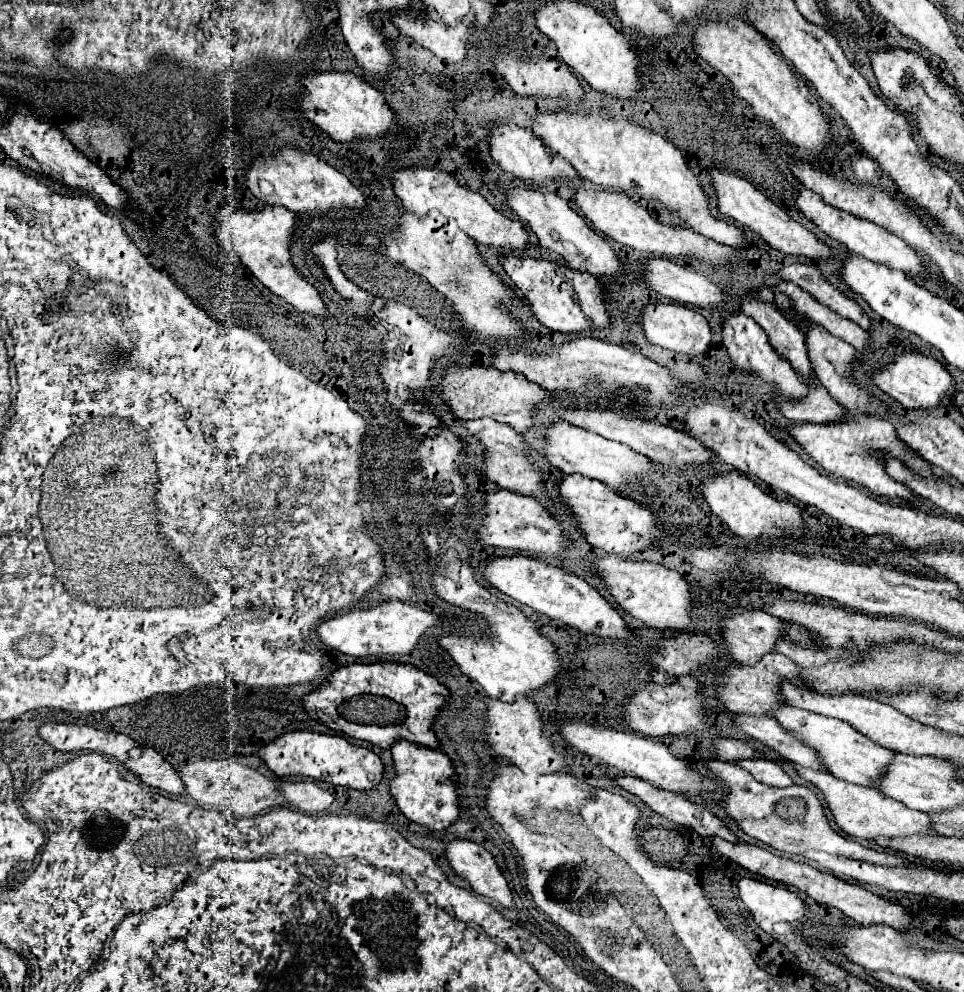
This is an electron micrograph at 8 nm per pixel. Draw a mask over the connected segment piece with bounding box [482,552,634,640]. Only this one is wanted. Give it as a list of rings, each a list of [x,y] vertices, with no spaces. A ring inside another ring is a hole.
[[[516,552],[512,556],[492,556],[486,560],[482,576],[498,592],[518,600],[520,604],[534,608],[536,612],[548,618],[556,618],[572,628],[578,628],[580,632],[596,634],[602,638],[618,638],[618,640],[632,640],[634,636],[632,630],[626,628],[622,616],[604,600],[604,596],[600,596],[598,590],[594,590],[582,578],[562,568],[550,566],[538,558],[532,558],[528,554]]]

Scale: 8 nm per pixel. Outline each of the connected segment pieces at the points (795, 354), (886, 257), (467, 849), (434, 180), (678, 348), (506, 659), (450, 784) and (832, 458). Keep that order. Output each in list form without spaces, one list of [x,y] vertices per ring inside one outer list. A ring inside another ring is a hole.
[[[742,300],[740,310],[762,326],[774,350],[784,356],[802,378],[812,376],[812,366],[804,346],[804,334],[796,324],[780,316],[780,310],[772,308],[772,304],[764,304],[764,300]]]
[[[804,186],[798,188],[794,206],[812,224],[816,224],[822,232],[826,232],[830,238],[842,242],[844,246],[848,246],[852,252],[856,252],[860,256],[866,256],[872,262],[884,262],[884,264],[888,264],[894,270],[906,272],[908,276],[922,276],[922,278],[926,278],[926,270],[924,270],[924,266],[920,262],[920,256],[912,248],[908,248],[908,244],[904,244],[898,236],[892,236],[888,230],[884,230],[884,228],[880,228],[880,226],[876,226],[876,224],[872,224],[868,220],[860,220],[860,218],[856,218],[856,216],[852,216],[852,214],[848,214],[844,210],[838,210],[838,208],[826,204],[820,194],[816,194],[816,192],[812,192],[812,190],[804,188]]]
[[[470,840],[446,844],[446,860],[454,874],[470,884],[476,894],[492,898],[502,906],[512,906],[512,890],[506,884],[494,856]]]
[[[404,168],[404,170],[392,170],[390,182],[396,192],[396,196],[402,200],[402,204],[410,212],[420,212],[426,208],[436,208],[442,216],[454,218],[458,222],[458,228],[466,232],[470,238],[474,238],[478,244],[494,246],[494,248],[526,248],[528,234],[524,226],[518,220],[510,220],[504,214],[496,212],[478,192],[462,188],[450,174],[436,170],[436,168]]]
[[[648,304],[642,310],[640,326],[650,344],[662,346],[672,352],[682,352],[682,354],[702,354],[702,356],[708,354],[712,330],[708,322],[692,308],[686,308],[682,304]]]
[[[418,528],[426,552],[434,554],[434,570],[430,572],[432,590],[444,602],[470,612],[472,616],[480,616],[486,620],[488,632],[484,636],[442,636],[438,644],[450,654],[456,666],[472,680],[476,680],[492,698],[500,698],[512,702],[518,694],[528,696],[530,692],[548,684],[558,672],[560,662],[556,658],[556,648],[550,640],[546,640],[538,626],[532,624],[518,608],[508,608],[502,600],[490,594],[482,584],[478,584],[472,576],[472,568],[468,566],[466,552],[456,542],[454,534],[432,536],[430,528]],[[520,638],[520,644],[518,644]]]
[[[396,740],[390,746],[394,760],[394,778],[390,780],[390,794],[396,800],[400,812],[430,830],[446,830],[458,820],[458,794],[456,794],[456,776],[452,762],[440,750],[430,750],[420,744],[406,740]]]
[[[868,414],[862,416],[852,416],[844,424],[828,424],[828,426],[814,426],[814,424],[788,424],[786,430],[790,436],[808,452],[808,456],[826,472],[844,478],[848,482],[856,482],[860,486],[866,486],[872,494],[876,496],[886,496],[886,498],[904,498],[904,500],[914,500],[914,494],[894,482],[886,472],[884,472],[884,456],[876,458],[874,450],[884,450],[890,456],[896,456],[908,464],[910,470],[914,470],[920,476],[934,476],[930,464],[922,460],[916,452],[912,452],[906,444],[902,444],[896,438],[896,430],[890,422],[872,418]]]

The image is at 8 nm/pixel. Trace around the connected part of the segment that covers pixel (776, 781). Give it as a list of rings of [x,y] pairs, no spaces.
[[[746,758],[746,760],[738,760],[736,764],[744,770],[748,770],[762,784],[780,788],[780,766],[776,762],[768,762],[768,760],[760,760],[760,758]]]

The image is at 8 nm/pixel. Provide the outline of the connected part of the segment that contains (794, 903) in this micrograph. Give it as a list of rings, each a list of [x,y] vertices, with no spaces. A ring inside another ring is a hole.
[[[742,878],[738,882],[740,900],[750,910],[754,922],[764,931],[772,933],[774,922],[790,922],[796,924],[804,914],[804,902],[790,890],[766,884],[752,878]]]

